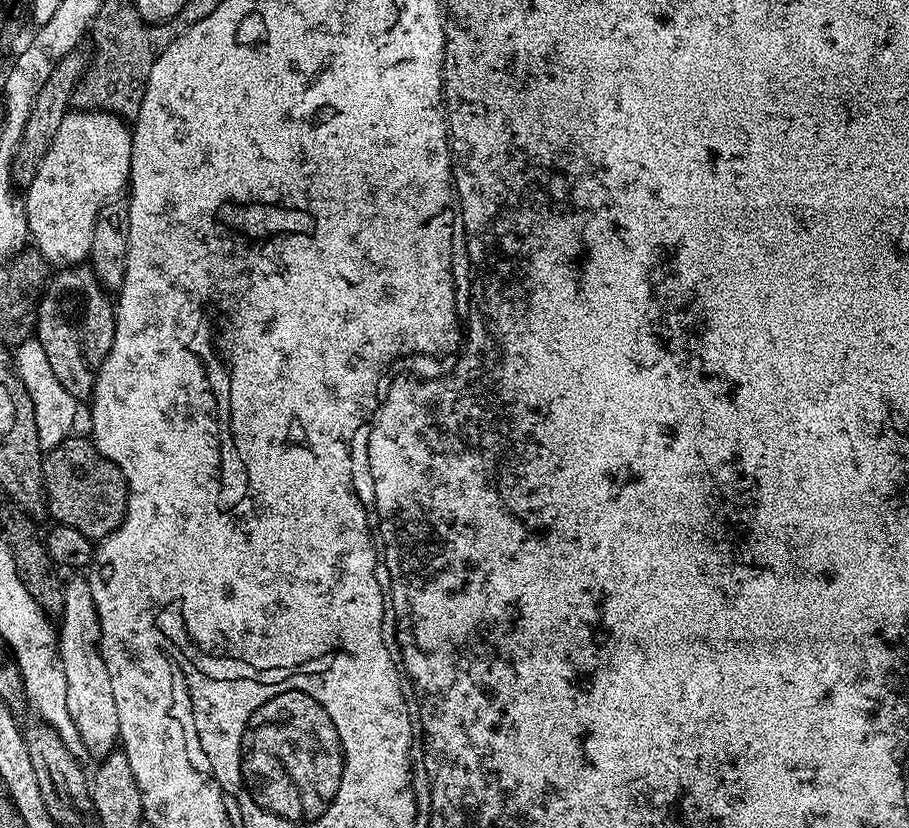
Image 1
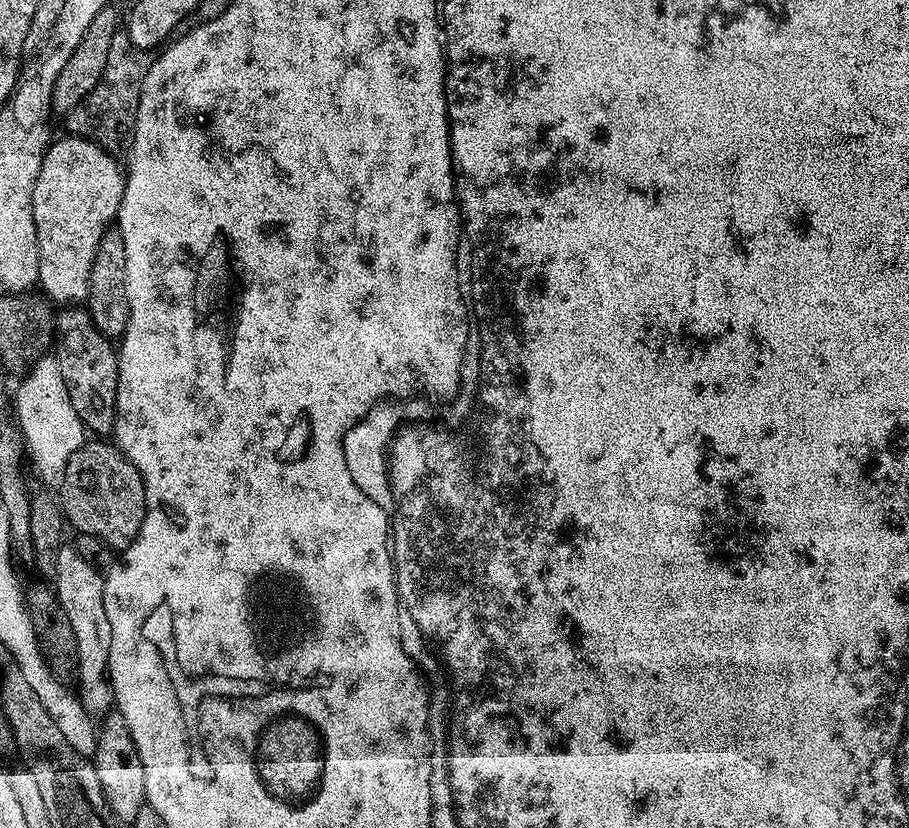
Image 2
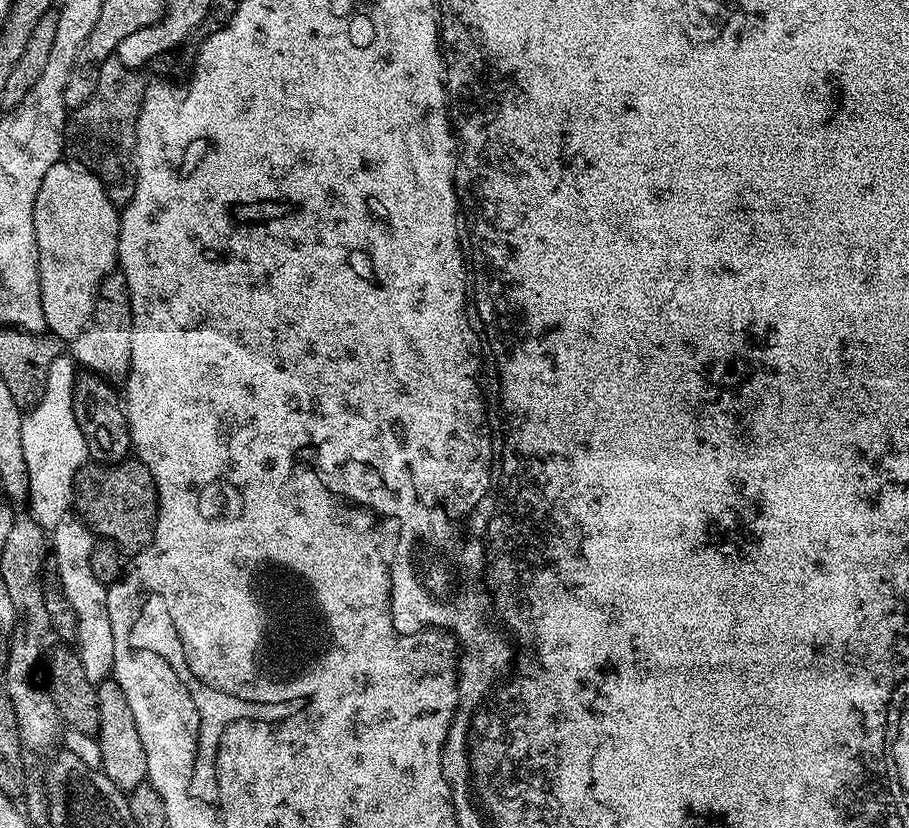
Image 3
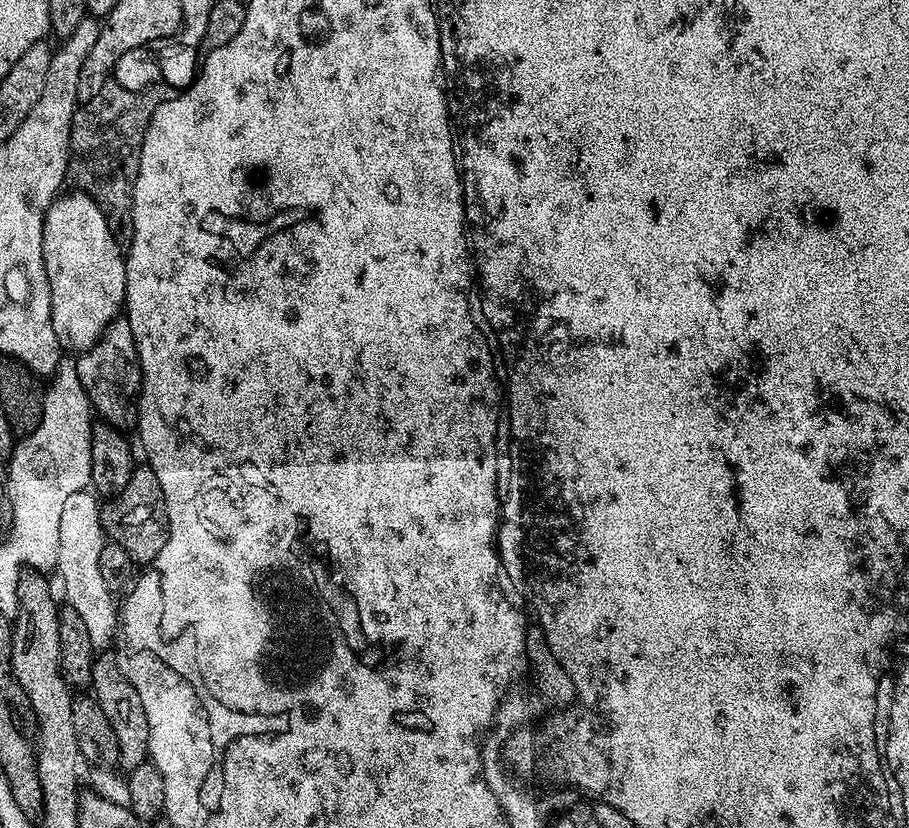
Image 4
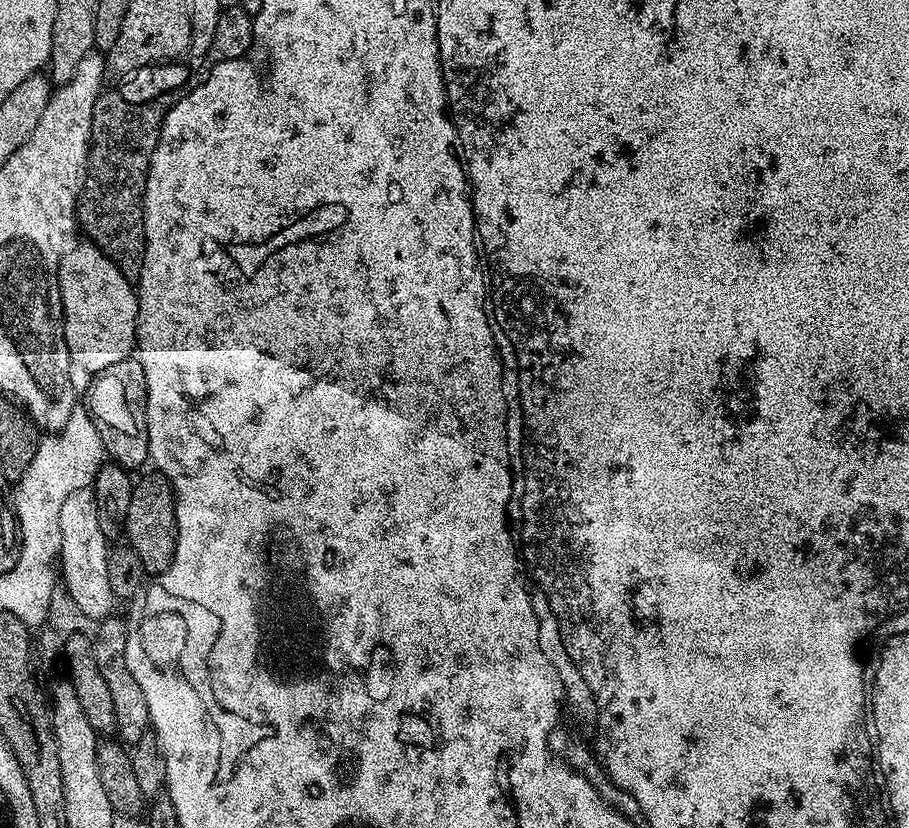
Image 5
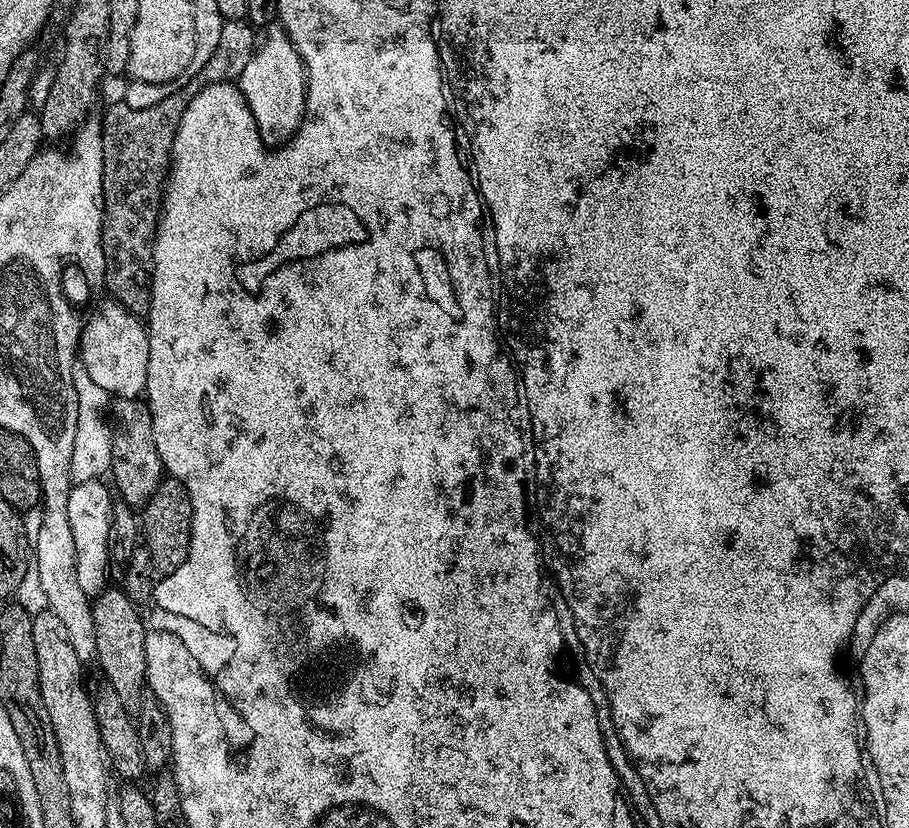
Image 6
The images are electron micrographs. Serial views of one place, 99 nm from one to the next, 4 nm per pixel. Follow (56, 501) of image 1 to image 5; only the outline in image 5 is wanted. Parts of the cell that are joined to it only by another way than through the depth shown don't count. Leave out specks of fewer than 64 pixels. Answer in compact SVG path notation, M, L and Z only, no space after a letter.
M149 471L149 476L135 481L130 510L124 519L124 534L127 547L132 548L142 558L142 566L149 577L159 577L174 558L176 549L176 497L172 484L161 472Z

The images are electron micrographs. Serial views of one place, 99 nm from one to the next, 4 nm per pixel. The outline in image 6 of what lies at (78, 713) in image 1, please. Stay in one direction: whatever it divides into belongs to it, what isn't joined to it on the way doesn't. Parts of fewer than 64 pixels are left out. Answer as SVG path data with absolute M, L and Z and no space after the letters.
M103 479L81 480L73 483L68 490L66 514L70 514L70 531L74 533L74 554L78 562L78 586L86 590L90 598L95 598L109 587L108 539L114 492Z

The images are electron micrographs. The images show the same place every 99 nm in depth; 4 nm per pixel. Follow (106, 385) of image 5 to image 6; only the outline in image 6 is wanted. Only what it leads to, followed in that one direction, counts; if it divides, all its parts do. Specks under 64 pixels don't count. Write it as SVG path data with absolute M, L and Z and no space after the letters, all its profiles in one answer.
M140 398L117 399L113 404L116 405L112 408L112 416L110 412L110 420L114 425L110 480L123 503L130 505L134 510L143 510L148 499L154 494L154 490L166 478L164 463L158 454L158 446L154 442L152 415L147 403Z

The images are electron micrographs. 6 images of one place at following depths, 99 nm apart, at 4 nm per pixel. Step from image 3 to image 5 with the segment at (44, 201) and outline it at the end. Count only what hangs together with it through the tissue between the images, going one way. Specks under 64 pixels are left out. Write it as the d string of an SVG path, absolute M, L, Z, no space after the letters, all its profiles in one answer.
M91 242L77 243L60 263L58 286L64 311L66 350L73 365L95 374L129 359L136 347L138 302L133 281L110 262L110 258Z

